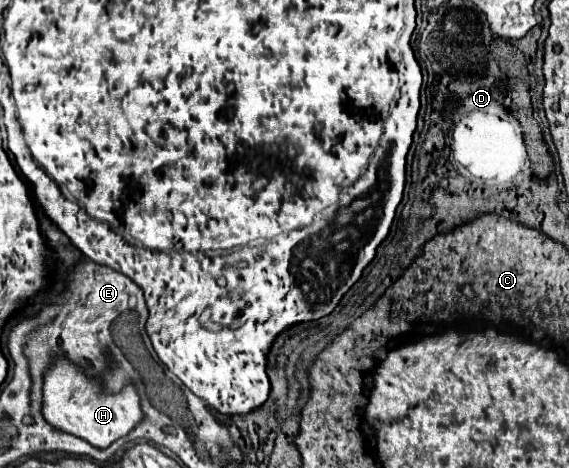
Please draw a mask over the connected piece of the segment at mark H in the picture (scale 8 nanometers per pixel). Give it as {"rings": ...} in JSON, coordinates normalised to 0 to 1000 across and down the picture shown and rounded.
{"rings":[[[109,763],[98,767],[95,784],[77,810],[77,895],[116,925],[151,938],[155,947],[183,959],[197,942],[218,934],[246,895],[246,848],[236,827],[214,831],[207,844],[186,844],[172,818],[155,810],[144,788]]]}

